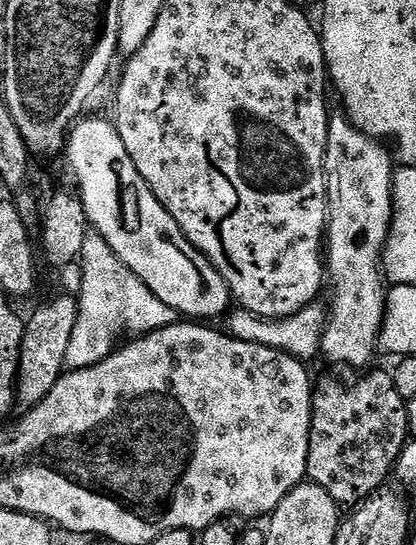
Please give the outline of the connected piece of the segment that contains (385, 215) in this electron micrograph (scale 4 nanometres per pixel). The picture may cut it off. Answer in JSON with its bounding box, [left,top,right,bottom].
[321,114,393,370]

